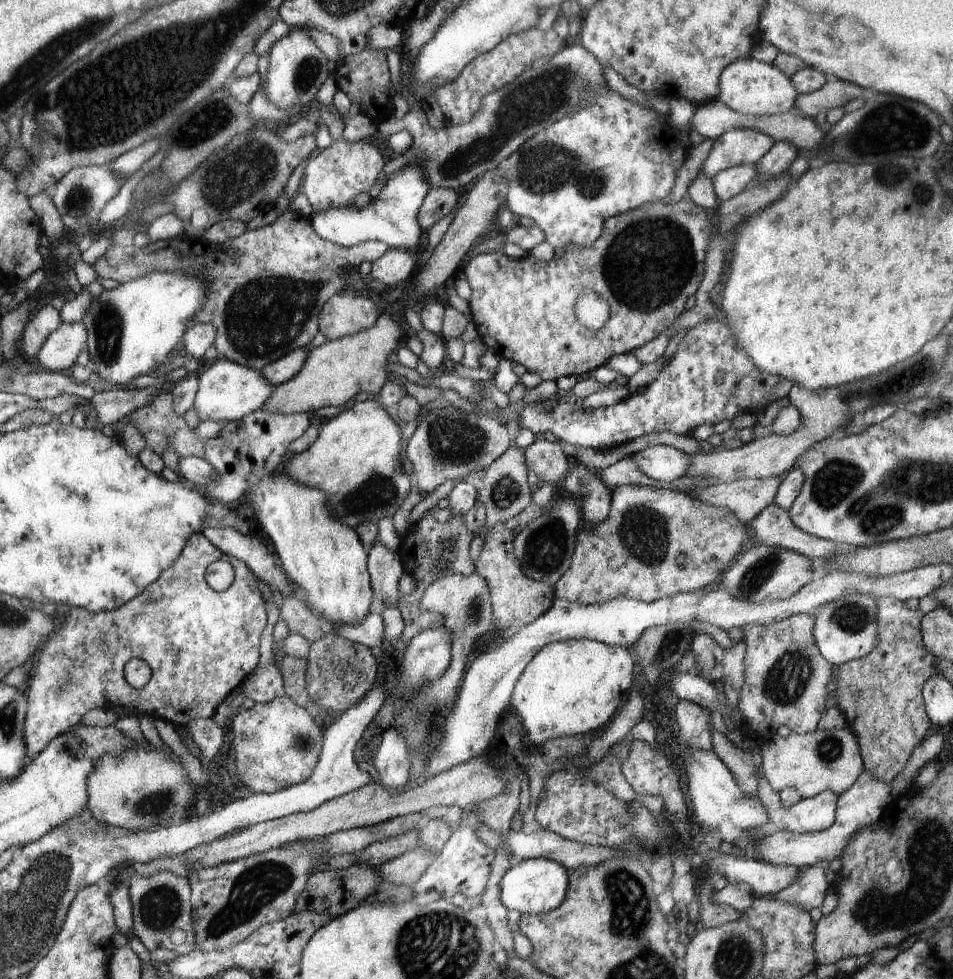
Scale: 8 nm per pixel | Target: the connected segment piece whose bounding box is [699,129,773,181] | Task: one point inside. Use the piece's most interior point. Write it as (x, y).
(742, 147)

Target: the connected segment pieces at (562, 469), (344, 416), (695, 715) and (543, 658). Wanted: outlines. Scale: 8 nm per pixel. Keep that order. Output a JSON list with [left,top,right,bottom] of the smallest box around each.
[[519,437,570,487],[283,400,413,530],[676,701,712,750],[510,638,634,746]]

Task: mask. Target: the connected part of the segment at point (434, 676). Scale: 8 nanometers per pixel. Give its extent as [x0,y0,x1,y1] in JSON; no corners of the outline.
[396,628,452,692]

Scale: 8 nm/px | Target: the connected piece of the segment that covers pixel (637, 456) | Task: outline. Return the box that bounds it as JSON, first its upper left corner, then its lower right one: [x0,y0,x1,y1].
[634,445,690,483]

